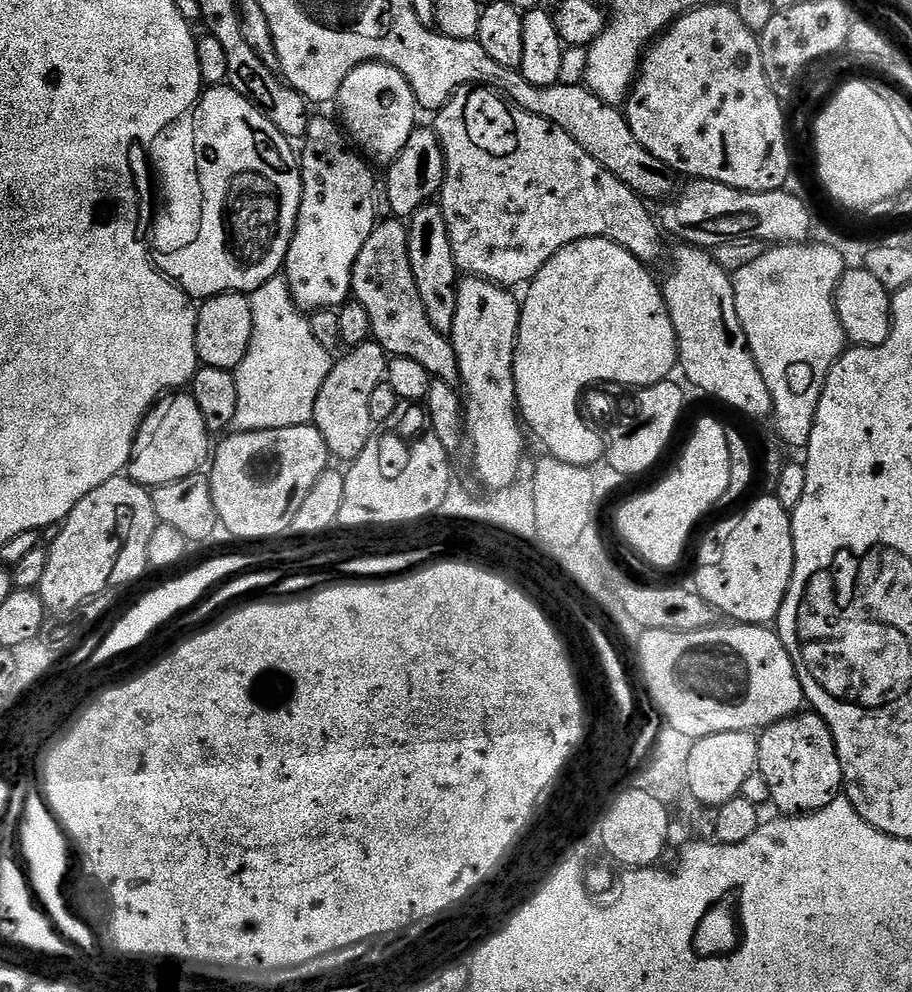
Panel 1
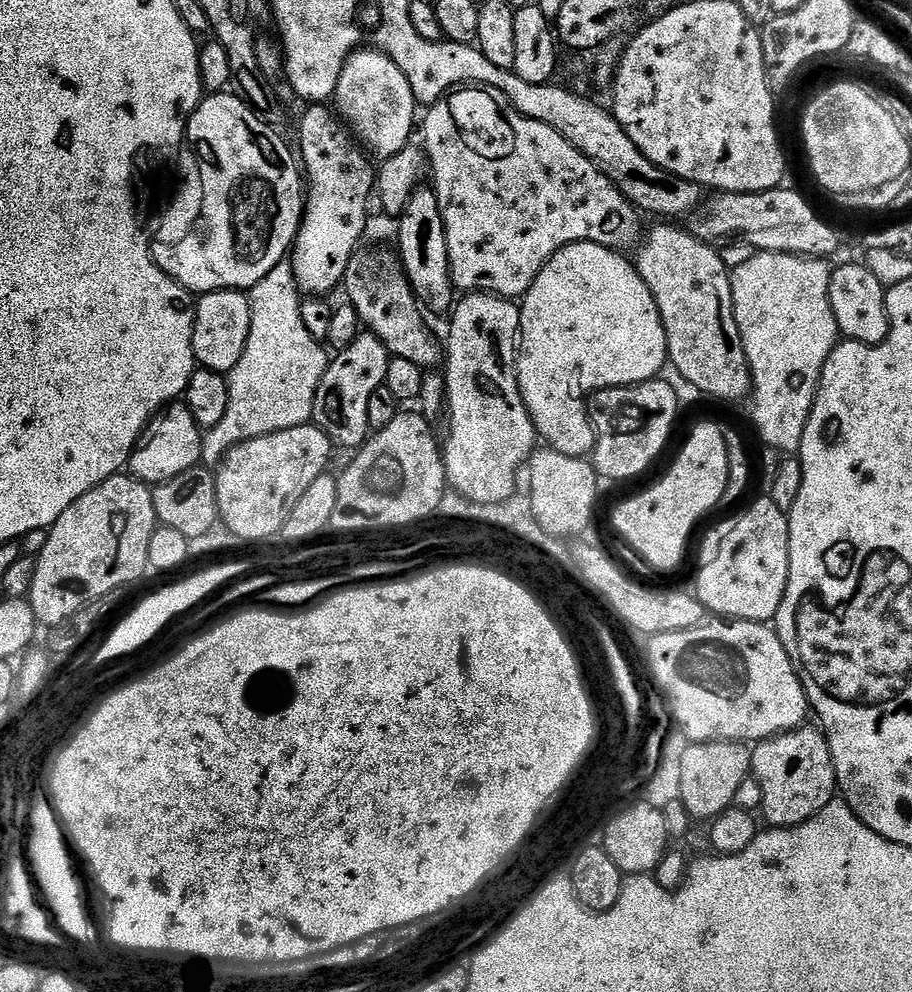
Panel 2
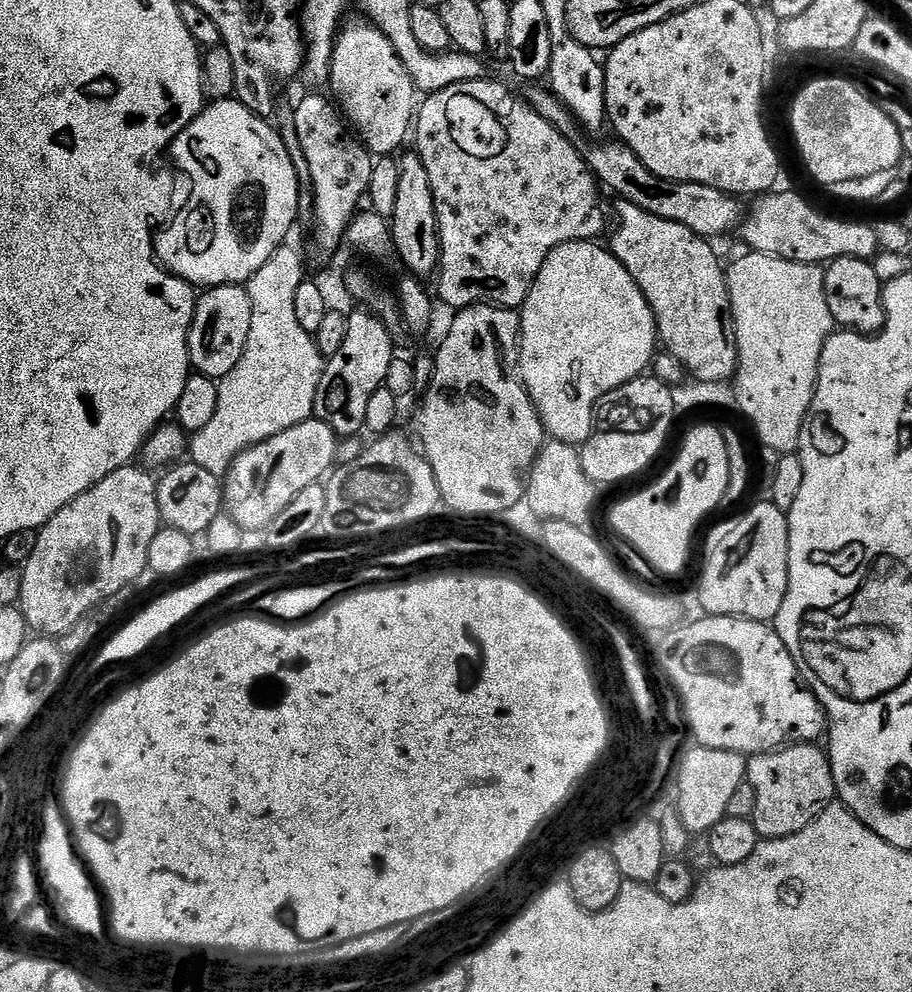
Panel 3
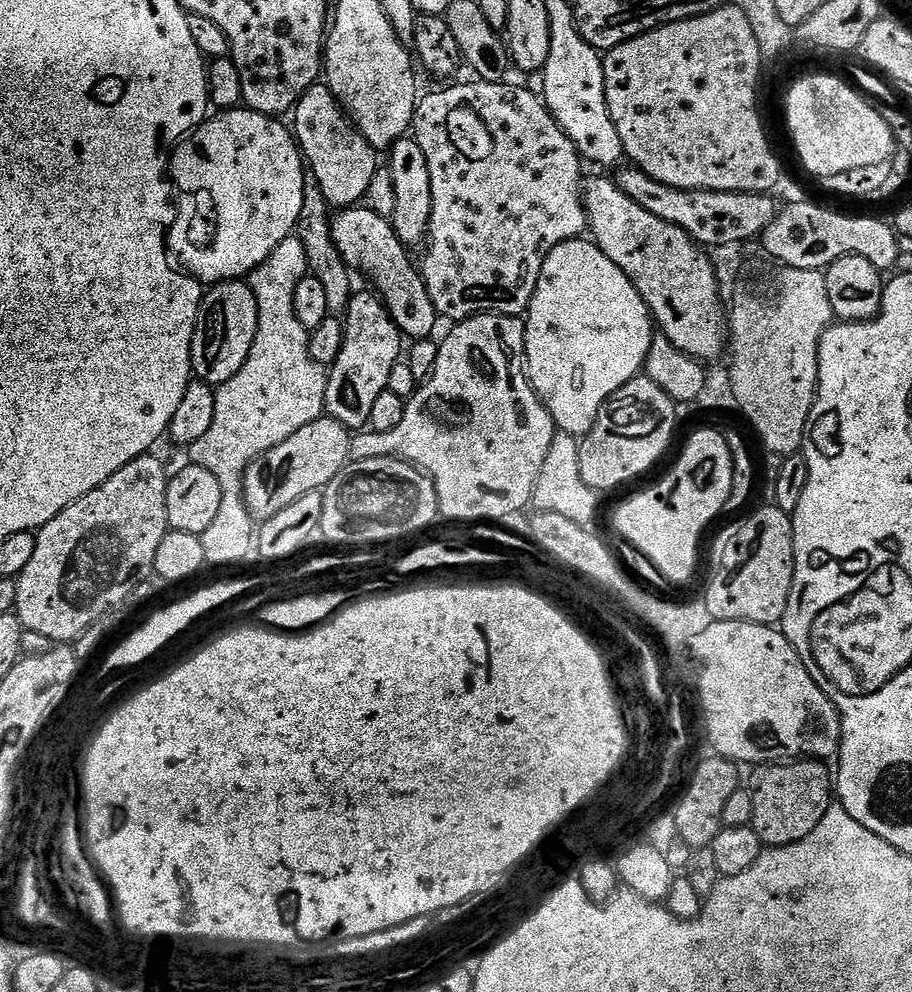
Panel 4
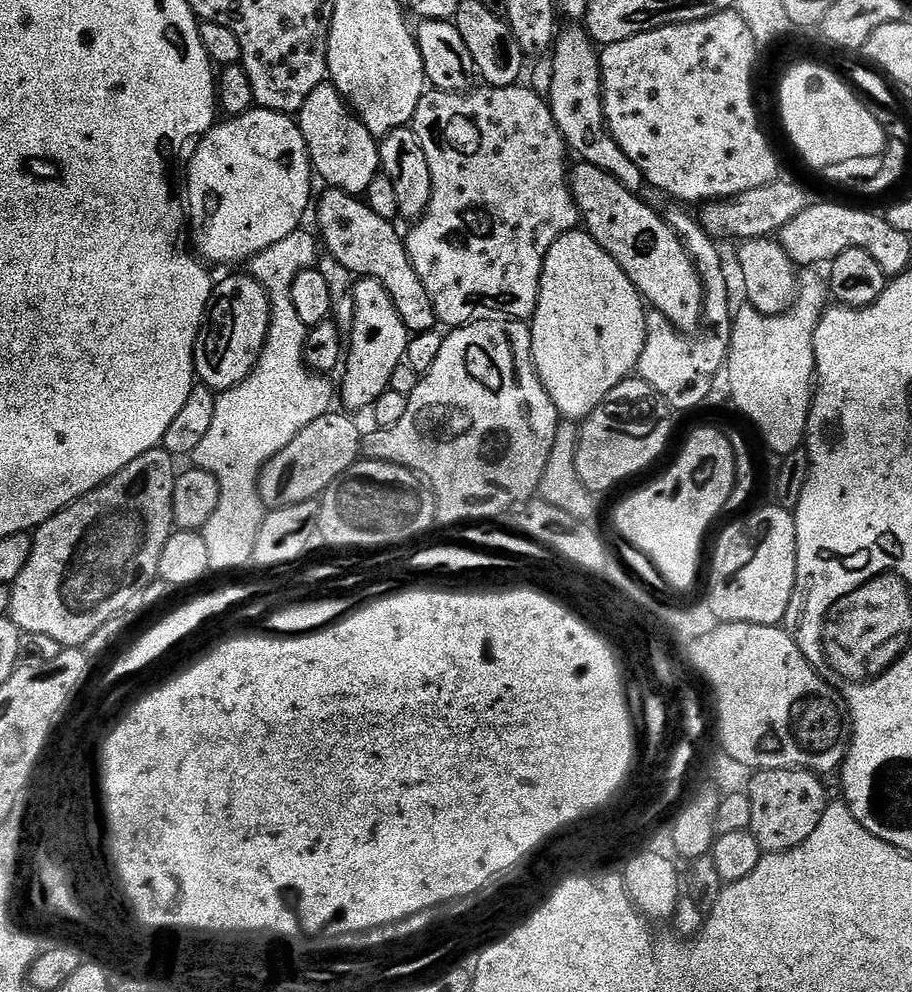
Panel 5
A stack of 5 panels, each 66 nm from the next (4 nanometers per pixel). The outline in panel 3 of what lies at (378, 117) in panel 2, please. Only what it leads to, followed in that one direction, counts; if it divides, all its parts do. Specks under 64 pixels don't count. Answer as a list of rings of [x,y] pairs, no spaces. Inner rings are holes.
[[[371,22],[350,24],[336,37],[336,49],[332,55],[331,95],[347,123],[373,157],[388,158],[405,147],[404,139],[407,136],[409,139],[413,131],[418,93],[406,66],[400,61],[400,55],[384,31]]]

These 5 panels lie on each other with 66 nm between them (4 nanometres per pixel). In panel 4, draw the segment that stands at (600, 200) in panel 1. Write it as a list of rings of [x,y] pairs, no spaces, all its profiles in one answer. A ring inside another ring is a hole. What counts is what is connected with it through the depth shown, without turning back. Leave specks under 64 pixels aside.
[[[475,82],[476,84],[456,84],[453,88],[448,88],[445,92],[432,92],[428,97],[421,99],[416,106],[416,119],[414,121],[414,139],[418,142],[418,146],[422,146],[422,154],[426,154],[426,166],[430,166],[430,190],[434,198],[434,206],[432,207],[432,217],[430,218],[430,226],[428,227],[428,239],[426,241],[426,249],[428,253],[424,256],[424,264],[422,263],[422,273],[424,282],[429,288],[430,298],[433,299],[439,315],[446,321],[459,322],[468,320],[472,316],[481,314],[495,314],[497,316],[514,316],[523,317],[530,306],[530,298],[534,294],[534,286],[538,286],[538,274],[542,274],[542,262],[546,262],[546,258],[550,254],[550,250],[554,250],[554,246],[558,246],[567,240],[574,240],[583,237],[589,231],[589,218],[587,210],[584,208],[584,198],[582,195],[582,175],[580,176],[580,164],[582,158],[576,153],[574,142],[570,142],[570,138],[566,138],[566,134],[558,126],[558,122],[548,112],[548,108],[544,105],[543,99],[539,95],[536,96],[528,88],[519,88],[516,84],[508,84],[509,82],[501,82],[499,84],[485,84],[483,82]]]

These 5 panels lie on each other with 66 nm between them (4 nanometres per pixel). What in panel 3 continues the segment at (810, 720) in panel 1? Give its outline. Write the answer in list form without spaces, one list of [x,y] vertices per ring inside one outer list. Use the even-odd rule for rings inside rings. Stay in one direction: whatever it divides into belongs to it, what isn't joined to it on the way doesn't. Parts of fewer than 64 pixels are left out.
[[[789,743],[774,752],[747,757],[746,782],[754,786],[754,814],[751,821],[754,830],[765,840],[786,838],[806,830],[822,810],[837,799],[836,783],[832,773],[832,761],[819,743]]]

